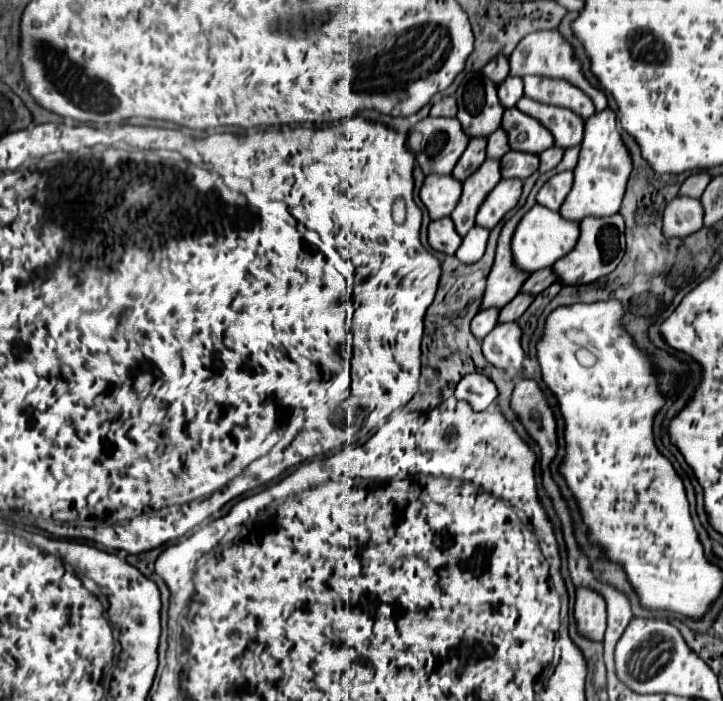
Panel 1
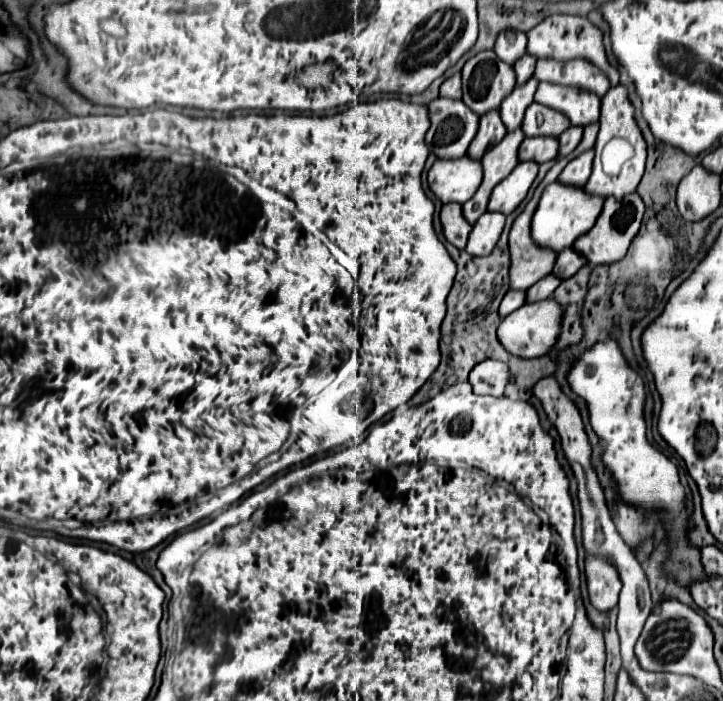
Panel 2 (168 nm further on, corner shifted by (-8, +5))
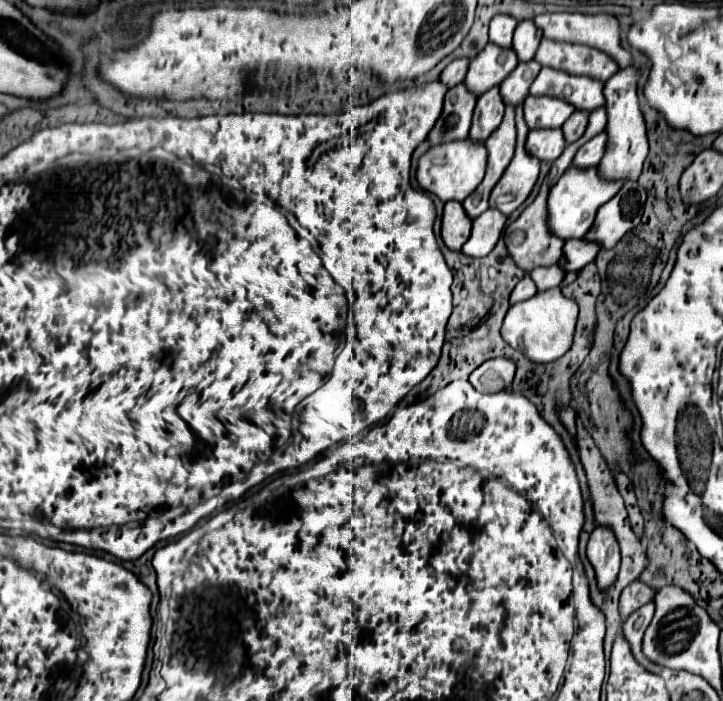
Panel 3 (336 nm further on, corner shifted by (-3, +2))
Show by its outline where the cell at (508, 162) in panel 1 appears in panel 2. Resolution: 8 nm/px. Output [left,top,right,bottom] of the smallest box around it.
[520,138,558,164]

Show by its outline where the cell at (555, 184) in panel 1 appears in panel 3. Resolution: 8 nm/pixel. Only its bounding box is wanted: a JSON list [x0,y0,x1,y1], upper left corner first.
[573,133,607,169]

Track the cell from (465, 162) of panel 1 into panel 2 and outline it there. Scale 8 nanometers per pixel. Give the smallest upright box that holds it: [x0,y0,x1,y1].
[468,110,508,160]

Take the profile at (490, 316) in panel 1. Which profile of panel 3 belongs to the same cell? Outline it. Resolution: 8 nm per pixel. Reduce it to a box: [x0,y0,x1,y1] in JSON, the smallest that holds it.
[509,275,537,305]

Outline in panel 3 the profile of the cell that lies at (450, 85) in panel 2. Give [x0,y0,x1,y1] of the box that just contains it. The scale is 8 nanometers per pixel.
[441,59,469,87]

